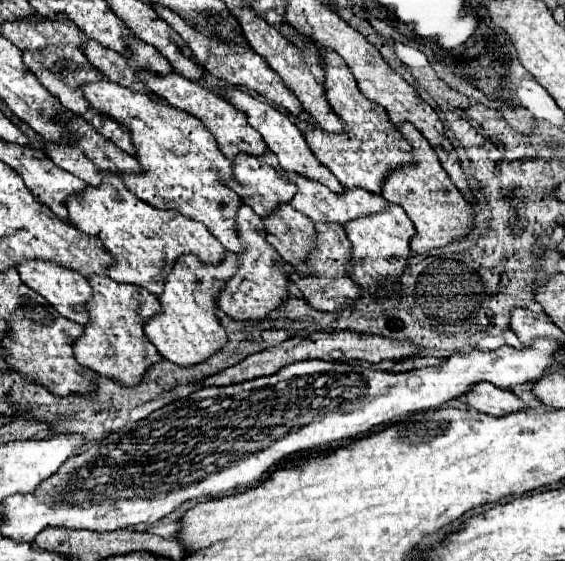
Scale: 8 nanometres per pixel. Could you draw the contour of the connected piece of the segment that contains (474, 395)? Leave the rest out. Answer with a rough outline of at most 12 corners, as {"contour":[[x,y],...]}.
{"contour":[[478,383],[458,399],[496,417],[526,409],[510,389]]}

